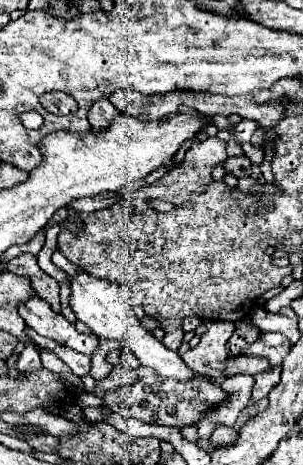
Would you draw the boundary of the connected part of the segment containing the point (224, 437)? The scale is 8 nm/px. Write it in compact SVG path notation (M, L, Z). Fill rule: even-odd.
M215 425L213 433L209 435L209 445L211 447L221 447L221 445L231 445L233 441L237 441L237 431L233 427L227 425Z

